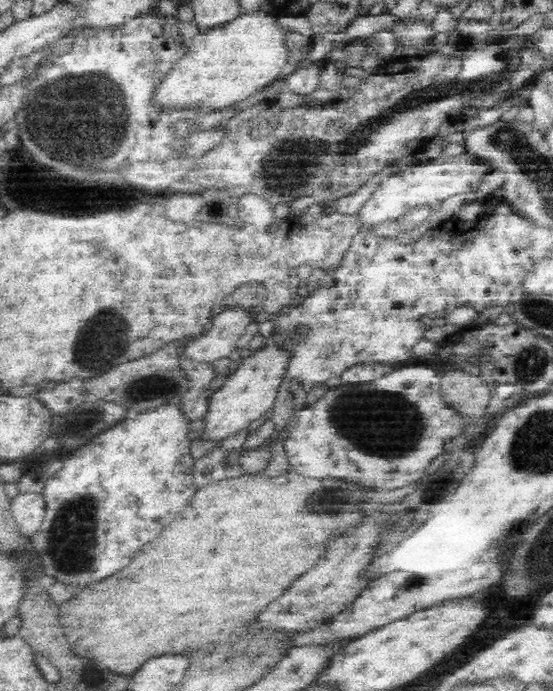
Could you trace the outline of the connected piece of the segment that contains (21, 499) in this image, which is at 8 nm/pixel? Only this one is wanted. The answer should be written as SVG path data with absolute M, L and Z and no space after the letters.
M24 488L17 497L11 498L11 515L16 529L23 537L31 538L42 522L44 503L37 492L28 492Z

